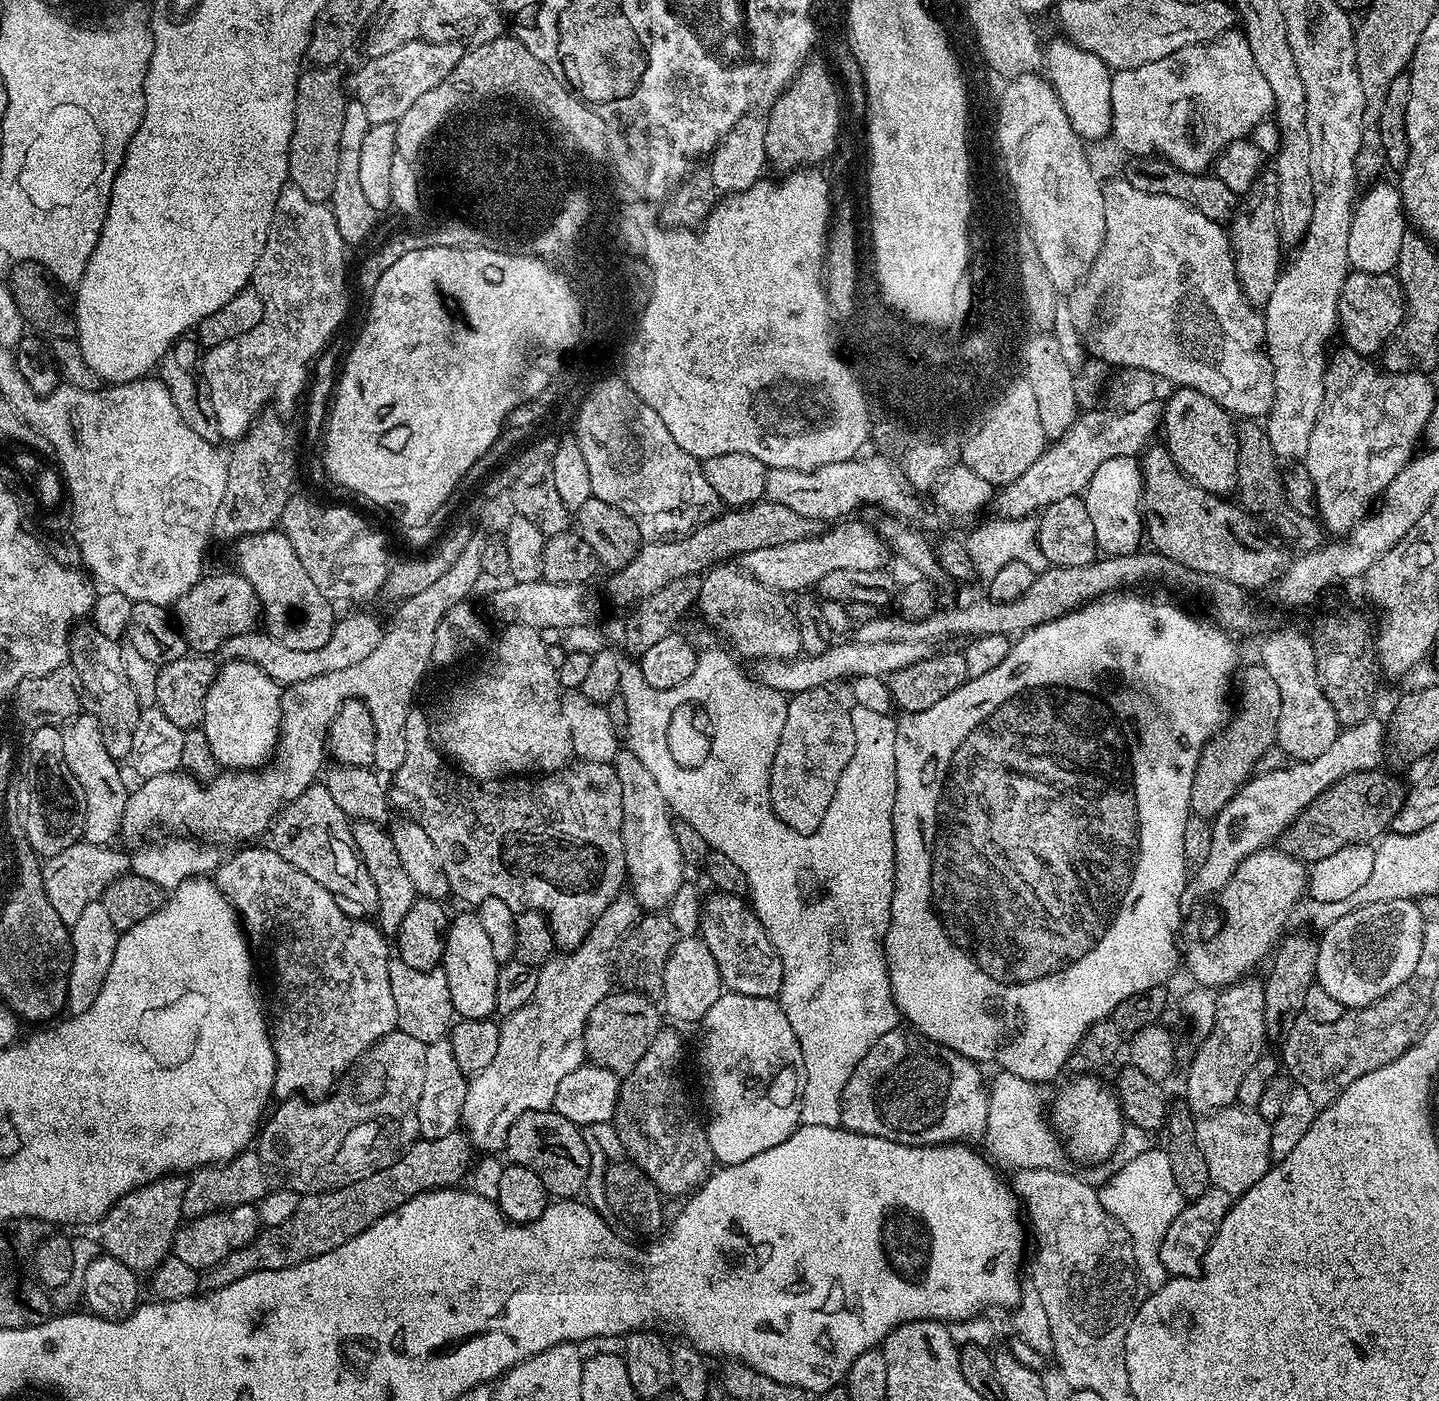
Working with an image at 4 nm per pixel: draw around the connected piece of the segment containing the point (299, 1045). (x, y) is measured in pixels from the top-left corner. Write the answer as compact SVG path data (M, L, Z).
M256 846L241 847L244 848L241 852L234 853L229 860L227 857L215 870L214 879L220 888L220 893L235 908L236 915L244 926L245 936L255 947L257 944L272 959L272 976L276 979L276 997L270 1000L270 1031L276 1059L276 1077L273 1080L272 1091L280 1098L296 1098L303 1094L311 1101L318 1100L335 1089L341 1077L359 1061L361 1056L367 1053L372 1045L378 1043L386 1034L397 1031L394 993L390 991L390 970L388 969L390 944L375 923L364 918L350 916L347 912L342 911L340 901L330 894L330 890L326 890L326 886L314 882L310 874L302 874L298 866L290 866L290 862L286 862L286 858L282 858L282 854L278 854L271 846L252 847Z

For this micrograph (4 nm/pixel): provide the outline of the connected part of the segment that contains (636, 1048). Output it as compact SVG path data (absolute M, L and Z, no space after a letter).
M613 990L594 1010L584 1026L584 1054L591 1063L610 1070L615 1076L625 1077L638 1066L642 1054L650 1050L650 1042L662 1030L661 1009L651 996L635 990Z

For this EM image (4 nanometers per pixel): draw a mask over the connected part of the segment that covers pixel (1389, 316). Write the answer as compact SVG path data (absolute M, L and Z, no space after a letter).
M1355 270L1349 271L1346 282L1342 286L1342 294L1336 311L1339 335L1344 335L1343 343L1347 347L1359 352L1365 358L1371 357L1373 355L1371 352L1379 353L1384 345L1396 335L1396 331L1400 329L1400 324L1404 321L1405 311L1404 287L1401 286L1395 275L1386 272L1366 274Z

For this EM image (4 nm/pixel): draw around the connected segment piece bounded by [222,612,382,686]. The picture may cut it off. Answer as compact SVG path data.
M352 612L349 616L341 615L337 619L330 639L319 650L290 650L290 646L274 638L267 630L257 630L230 638L224 643L222 652L228 660L248 660L277 684L287 686L306 682L306 678L318 678L322 674L346 670L346 666L362 662L362 658L368 657L378 646L381 635L382 624L379 624L370 613Z

